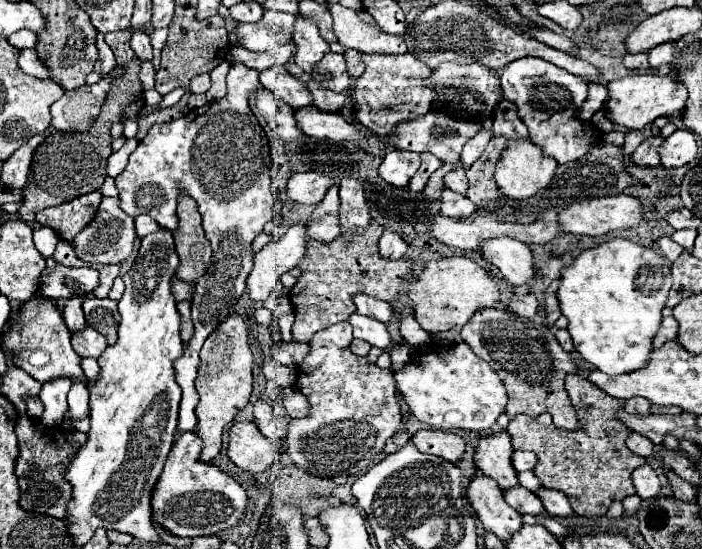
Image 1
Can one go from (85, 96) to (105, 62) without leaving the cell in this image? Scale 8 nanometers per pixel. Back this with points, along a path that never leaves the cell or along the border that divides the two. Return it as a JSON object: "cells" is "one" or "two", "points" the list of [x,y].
{"cells":"two","points":[[86,84],[93,85],[94,83],[98,83],[100,79],[103,79],[104,77],[106,77],[106,75],[109,75],[116,67]]}

